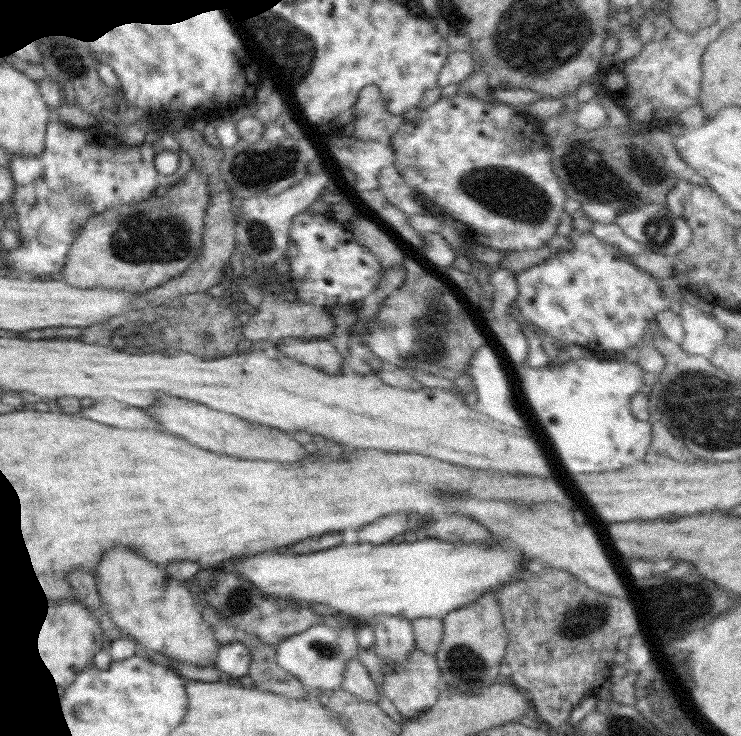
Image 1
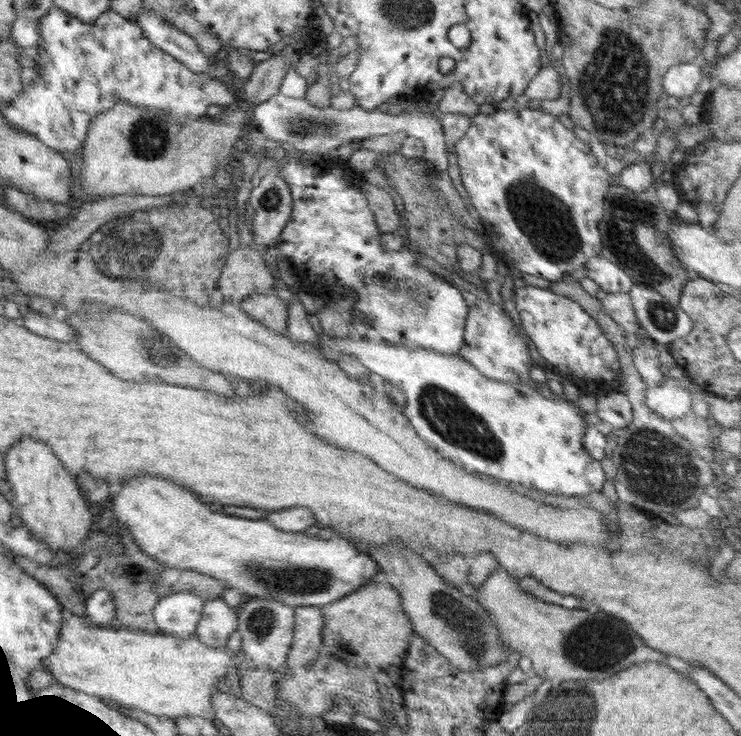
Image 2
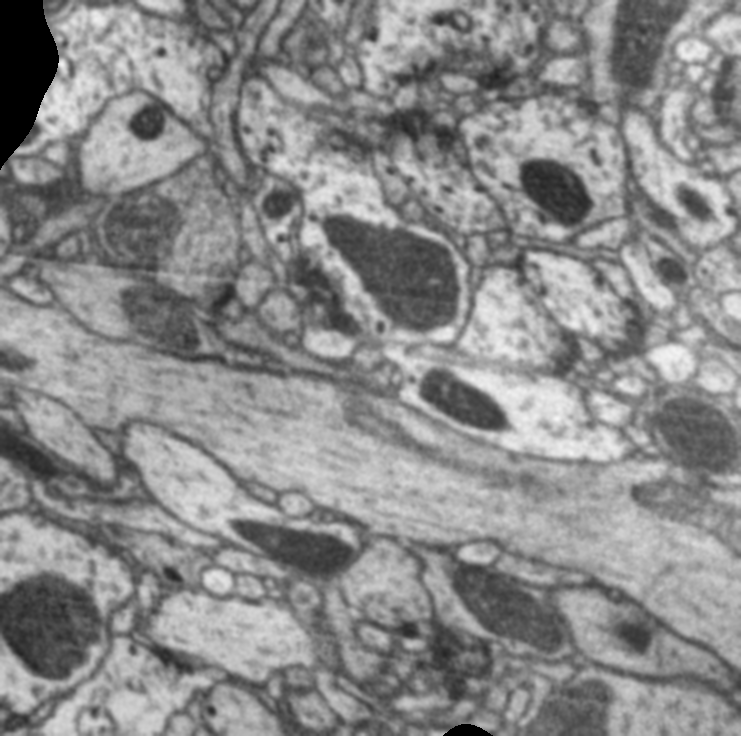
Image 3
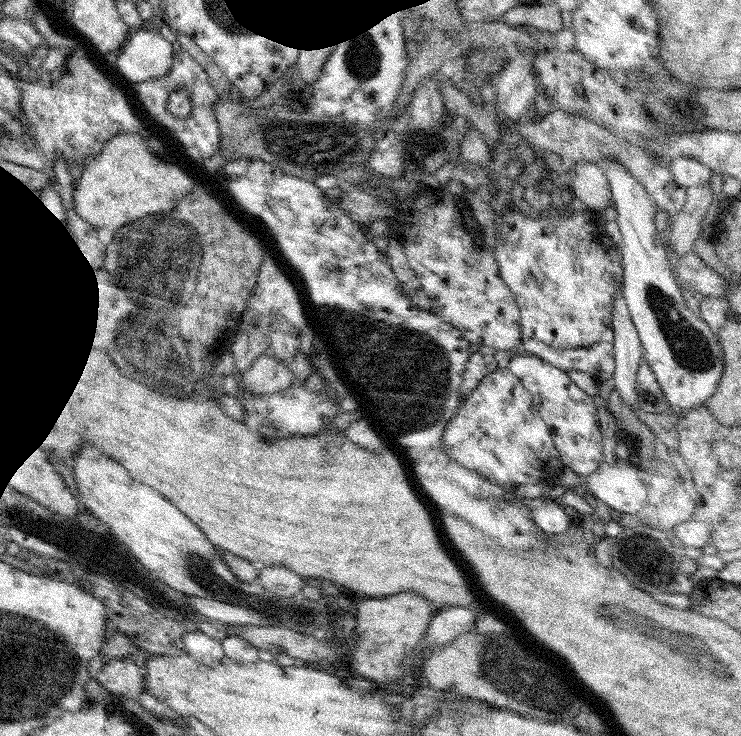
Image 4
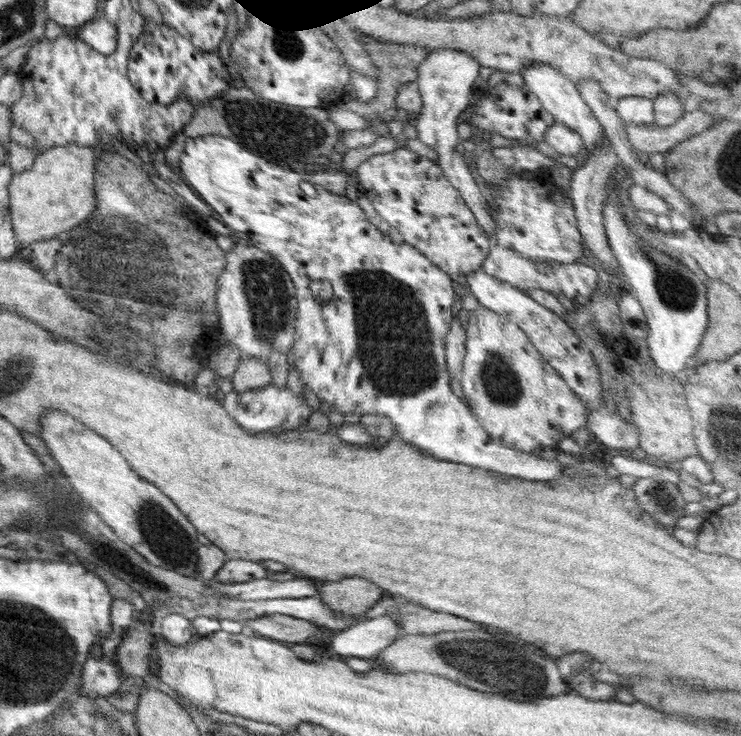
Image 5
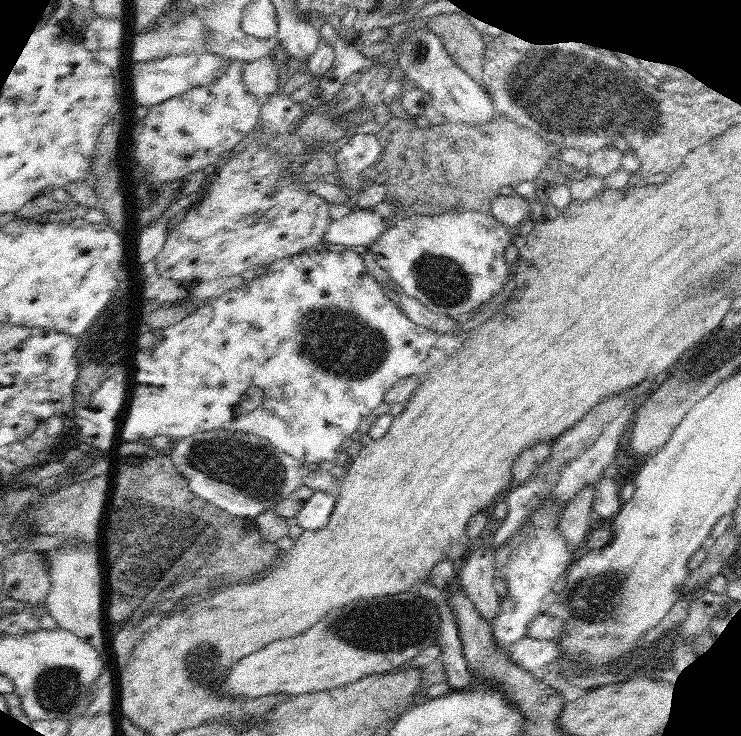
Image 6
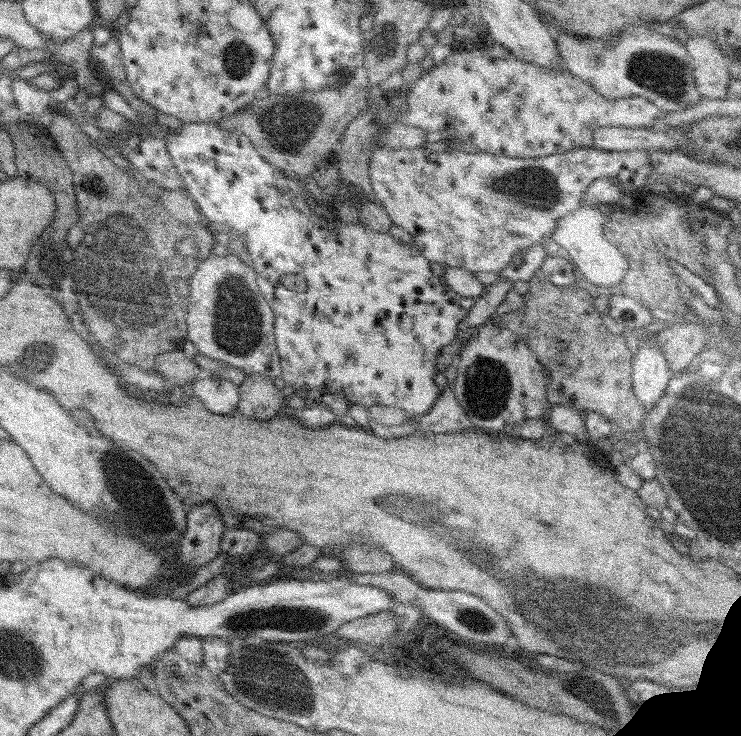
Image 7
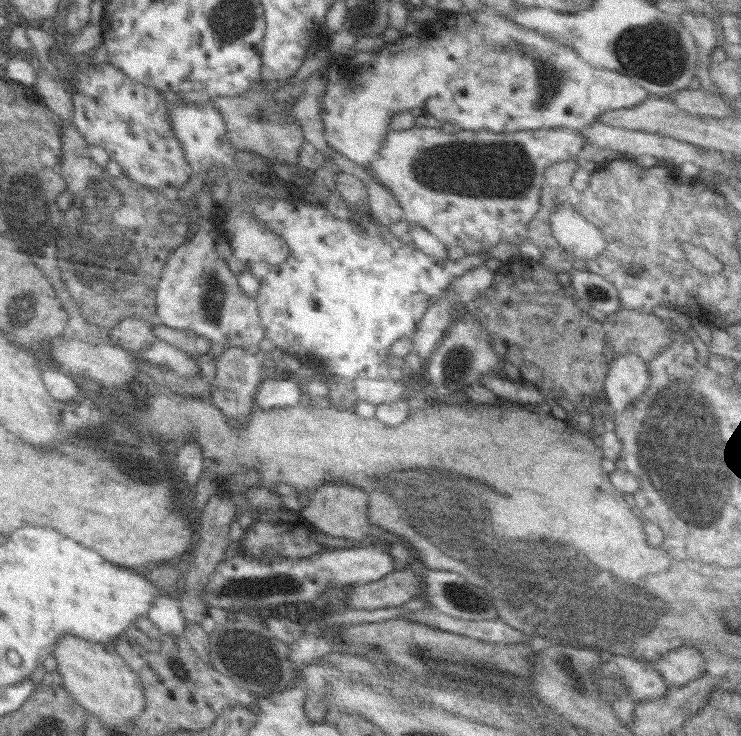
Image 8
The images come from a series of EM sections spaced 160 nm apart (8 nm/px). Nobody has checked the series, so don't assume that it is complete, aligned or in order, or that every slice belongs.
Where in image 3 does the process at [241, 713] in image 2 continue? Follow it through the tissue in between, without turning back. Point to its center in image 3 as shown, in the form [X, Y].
[314, 716]

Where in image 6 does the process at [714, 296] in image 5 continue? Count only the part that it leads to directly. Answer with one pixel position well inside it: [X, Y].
[458, 33]

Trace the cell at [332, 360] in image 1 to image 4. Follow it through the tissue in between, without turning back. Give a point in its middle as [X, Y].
[264, 377]

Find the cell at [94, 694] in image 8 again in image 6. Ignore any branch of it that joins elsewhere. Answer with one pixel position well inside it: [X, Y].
[627, 713]

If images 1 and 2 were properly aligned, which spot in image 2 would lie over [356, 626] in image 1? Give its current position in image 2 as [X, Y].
[239, 593]

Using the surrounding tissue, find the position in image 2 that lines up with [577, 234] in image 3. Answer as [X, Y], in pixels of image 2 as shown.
[562, 270]

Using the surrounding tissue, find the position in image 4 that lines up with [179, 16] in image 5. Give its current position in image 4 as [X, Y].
[223, 45]

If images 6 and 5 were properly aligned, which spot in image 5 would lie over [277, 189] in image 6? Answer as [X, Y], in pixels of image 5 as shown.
[477, 207]

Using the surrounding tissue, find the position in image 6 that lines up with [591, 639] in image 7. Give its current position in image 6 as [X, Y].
[717, 289]

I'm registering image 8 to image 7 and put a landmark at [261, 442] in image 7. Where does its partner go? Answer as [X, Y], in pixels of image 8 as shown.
[238, 412]

